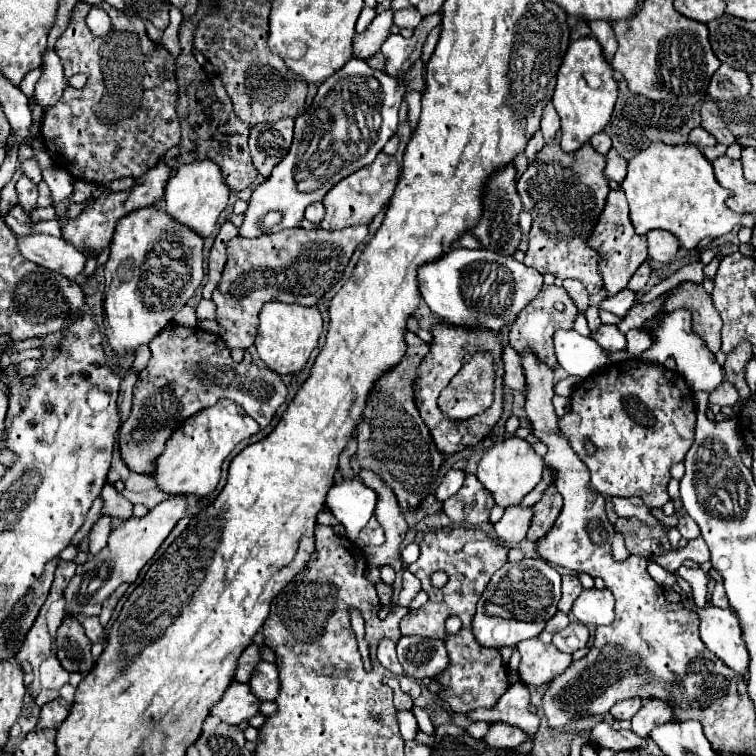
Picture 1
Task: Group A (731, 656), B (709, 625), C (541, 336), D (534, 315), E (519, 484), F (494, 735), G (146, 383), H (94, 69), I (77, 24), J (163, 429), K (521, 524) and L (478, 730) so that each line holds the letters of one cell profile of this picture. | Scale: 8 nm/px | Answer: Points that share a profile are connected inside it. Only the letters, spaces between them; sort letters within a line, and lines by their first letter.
A B
C D
E
F
G J
H I
K
L

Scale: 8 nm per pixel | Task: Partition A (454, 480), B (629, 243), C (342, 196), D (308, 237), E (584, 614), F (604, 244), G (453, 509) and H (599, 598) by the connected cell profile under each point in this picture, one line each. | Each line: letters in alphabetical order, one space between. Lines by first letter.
A
B F
C
D
E H
G

